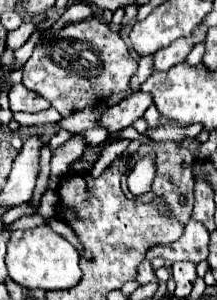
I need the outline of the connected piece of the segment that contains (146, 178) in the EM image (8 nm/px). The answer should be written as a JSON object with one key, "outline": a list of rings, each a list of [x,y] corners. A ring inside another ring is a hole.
{"outline":[[[149,157],[137,161],[135,167],[131,169],[129,177],[127,177],[129,191],[133,195],[141,195],[141,193],[149,191],[151,183],[153,183],[153,177],[155,177],[155,163]]]}

